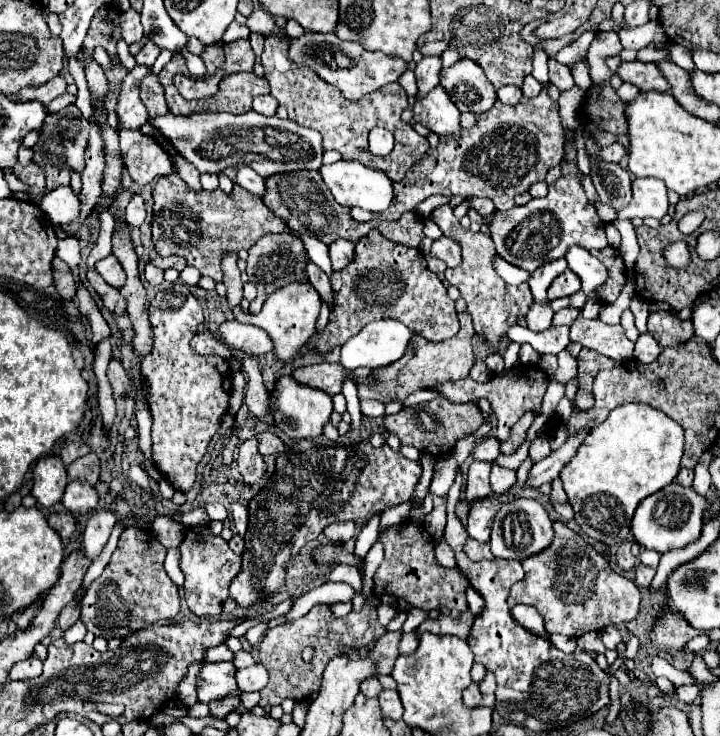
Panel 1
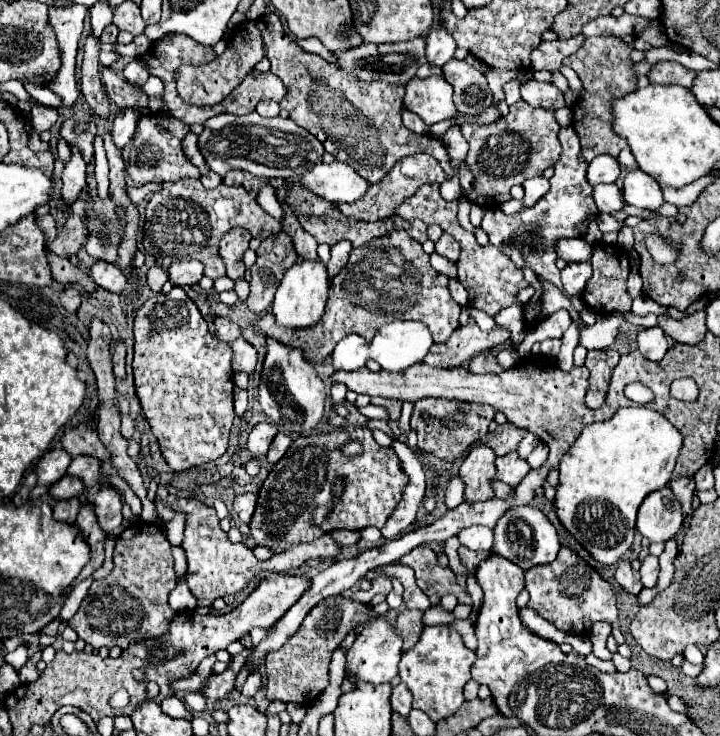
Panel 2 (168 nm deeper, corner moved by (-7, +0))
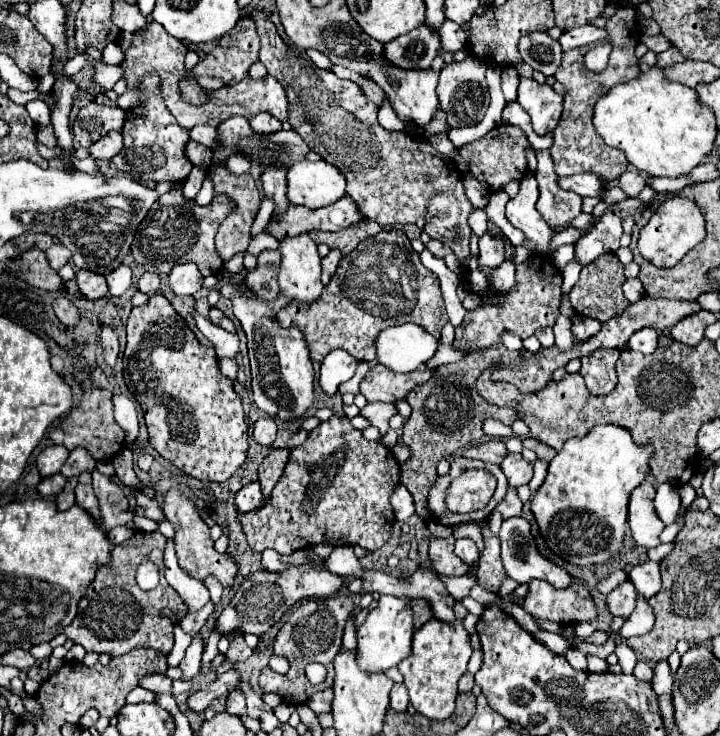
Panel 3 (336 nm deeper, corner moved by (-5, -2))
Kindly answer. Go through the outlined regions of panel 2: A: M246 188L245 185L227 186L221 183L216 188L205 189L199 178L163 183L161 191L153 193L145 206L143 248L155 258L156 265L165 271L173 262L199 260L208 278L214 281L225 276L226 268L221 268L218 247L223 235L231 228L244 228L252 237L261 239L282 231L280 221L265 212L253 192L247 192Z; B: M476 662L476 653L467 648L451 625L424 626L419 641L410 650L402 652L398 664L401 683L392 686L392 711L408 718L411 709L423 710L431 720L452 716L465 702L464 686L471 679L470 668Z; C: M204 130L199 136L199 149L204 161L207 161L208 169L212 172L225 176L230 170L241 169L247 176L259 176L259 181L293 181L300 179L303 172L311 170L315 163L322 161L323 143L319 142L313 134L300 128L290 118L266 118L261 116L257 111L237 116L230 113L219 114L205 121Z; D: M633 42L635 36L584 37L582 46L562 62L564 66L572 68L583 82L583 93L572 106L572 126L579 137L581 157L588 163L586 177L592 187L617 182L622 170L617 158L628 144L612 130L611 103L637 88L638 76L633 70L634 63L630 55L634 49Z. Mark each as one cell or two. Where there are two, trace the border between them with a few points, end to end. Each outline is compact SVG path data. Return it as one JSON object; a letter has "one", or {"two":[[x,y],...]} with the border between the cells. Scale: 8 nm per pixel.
{"A":"one","B":{"two":[[401,683],[410,692],[412,707]]},"C":"one","D":{"two":[[616,159],[608,153],[601,153],[588,163]]}}

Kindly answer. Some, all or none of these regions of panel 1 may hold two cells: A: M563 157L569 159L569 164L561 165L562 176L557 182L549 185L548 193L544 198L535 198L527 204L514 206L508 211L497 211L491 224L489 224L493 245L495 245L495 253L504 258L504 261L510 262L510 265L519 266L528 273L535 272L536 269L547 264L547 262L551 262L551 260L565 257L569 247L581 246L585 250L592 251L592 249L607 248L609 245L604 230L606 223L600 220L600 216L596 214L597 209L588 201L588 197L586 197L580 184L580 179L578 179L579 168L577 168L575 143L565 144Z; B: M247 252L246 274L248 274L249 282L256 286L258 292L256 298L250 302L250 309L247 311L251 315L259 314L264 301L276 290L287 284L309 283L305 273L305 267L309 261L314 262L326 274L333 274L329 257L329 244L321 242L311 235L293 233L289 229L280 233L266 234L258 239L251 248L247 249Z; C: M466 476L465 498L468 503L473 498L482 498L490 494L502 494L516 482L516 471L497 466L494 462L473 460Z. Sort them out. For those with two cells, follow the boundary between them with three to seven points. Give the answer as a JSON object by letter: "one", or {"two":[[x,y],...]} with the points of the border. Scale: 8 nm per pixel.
{"A":"one","B":{"two":[[297,234],[303,242],[304,251],[309,260]]},"C":{"two":[[494,464],[488,476],[488,483],[493,493]]}}

